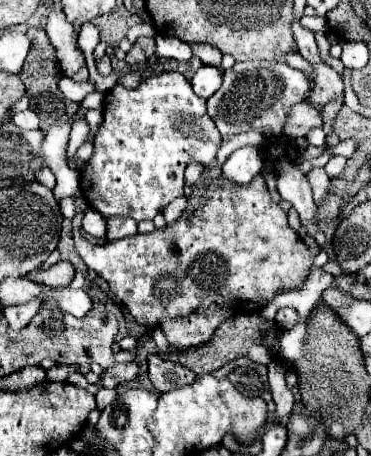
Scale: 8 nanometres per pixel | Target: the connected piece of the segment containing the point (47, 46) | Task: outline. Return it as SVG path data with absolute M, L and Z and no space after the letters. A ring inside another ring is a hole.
M28 29L28 39L32 41L30 53L26 57L24 69L18 75L22 79L22 83L26 85L26 91L30 93L30 109L40 117L40 129L48 131L52 125L64 125L70 119L74 119L74 115L78 113L80 105L72 103L70 99L66 99L60 91L58 91L58 81L62 77L62 71L58 69L58 61L54 55L54 47L48 41L48 35L44 29Z

